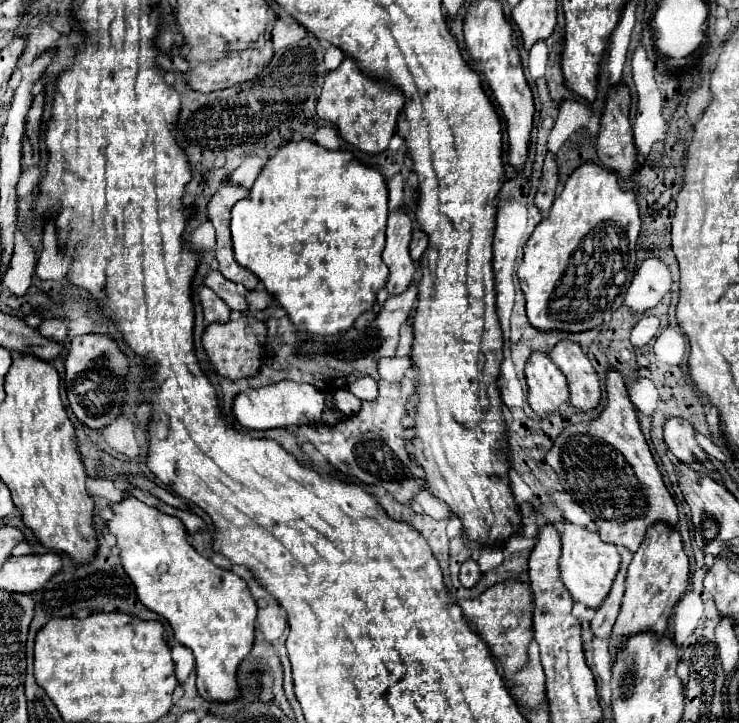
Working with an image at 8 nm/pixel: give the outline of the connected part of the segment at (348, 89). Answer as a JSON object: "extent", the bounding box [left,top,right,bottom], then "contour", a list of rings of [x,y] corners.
{"extent":[317,57,403,155],"contour":[[[345,57],[345,61],[335,71],[327,73],[323,93],[317,101],[317,115],[325,121],[335,123],[339,135],[347,143],[355,145],[363,153],[377,155],[387,149],[391,137],[395,135],[397,115],[401,113],[403,103],[403,93],[371,79],[367,73],[357,69],[353,59]]]}

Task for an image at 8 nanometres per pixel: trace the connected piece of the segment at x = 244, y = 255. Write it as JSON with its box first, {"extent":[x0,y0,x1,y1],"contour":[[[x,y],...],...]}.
{"extent":[233,139,389,335],"contour":[[[309,139],[289,141],[265,163],[249,195],[233,207],[235,259],[261,279],[299,331],[335,335],[351,329],[355,319],[373,307],[377,291],[387,283],[389,269],[381,261],[387,215],[387,185],[377,169],[361,165],[351,151],[329,151]]]}

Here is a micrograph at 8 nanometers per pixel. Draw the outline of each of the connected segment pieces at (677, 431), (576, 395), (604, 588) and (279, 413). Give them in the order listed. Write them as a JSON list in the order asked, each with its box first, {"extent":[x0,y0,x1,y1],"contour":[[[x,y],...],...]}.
[{"extent":[663,417,721,481],"contour":[[[679,417],[669,419],[665,423],[663,435],[665,435],[665,443],[667,443],[669,451],[681,463],[689,465],[699,475],[707,475],[715,481],[721,481],[721,475],[713,467],[709,455],[699,447],[699,443],[695,439],[695,429],[687,419],[679,419]]]},{"extent":[551,341,601,411],"contour":[[[563,341],[551,351],[551,361],[565,373],[569,383],[569,405],[577,411],[595,409],[601,401],[597,373],[577,343]]]},{"extent":[559,525,621,609],"contour":[[[565,525],[563,531],[563,555],[559,559],[561,579],[575,601],[587,605],[589,609],[601,607],[605,597],[611,591],[613,579],[619,573],[621,555],[615,545],[607,545],[599,539],[599,533],[591,533],[579,525]]]},{"extent":[233,381,325,429],"contour":[[[283,381],[271,387],[259,387],[243,391],[235,397],[233,413],[245,429],[273,429],[273,427],[291,427],[291,425],[317,425],[325,409],[325,397],[315,387],[307,383]]]}]

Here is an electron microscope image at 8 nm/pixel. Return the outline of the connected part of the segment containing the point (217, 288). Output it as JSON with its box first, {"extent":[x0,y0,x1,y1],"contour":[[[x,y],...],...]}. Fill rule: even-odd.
{"extent":[205,271,249,313],"contour":[[[211,271],[207,275],[207,279],[205,279],[205,285],[211,287],[233,311],[239,311],[239,313],[247,313],[249,311],[249,305],[245,301],[247,291],[243,291],[243,287],[239,287],[237,283],[231,283],[229,279],[225,279],[221,273]]]}

